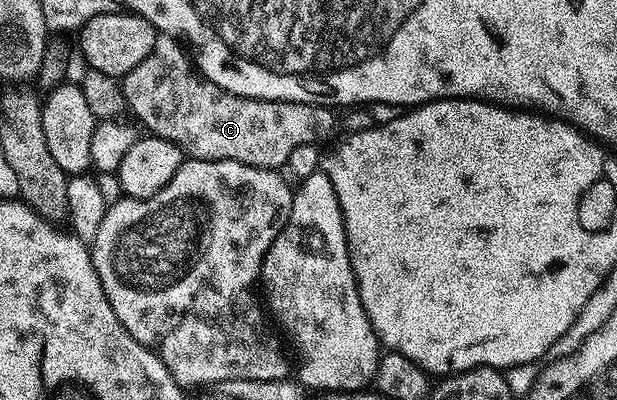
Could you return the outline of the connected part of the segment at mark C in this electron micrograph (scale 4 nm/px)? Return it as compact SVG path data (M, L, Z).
M162 33L156 34L149 57L123 76L121 86L124 104L148 127L146 130L159 139L173 141L193 159L228 159L279 169L297 145L322 144L322 139L329 138L331 130L337 127L337 115L332 108L317 103L250 99L213 85L193 66L180 40Z

